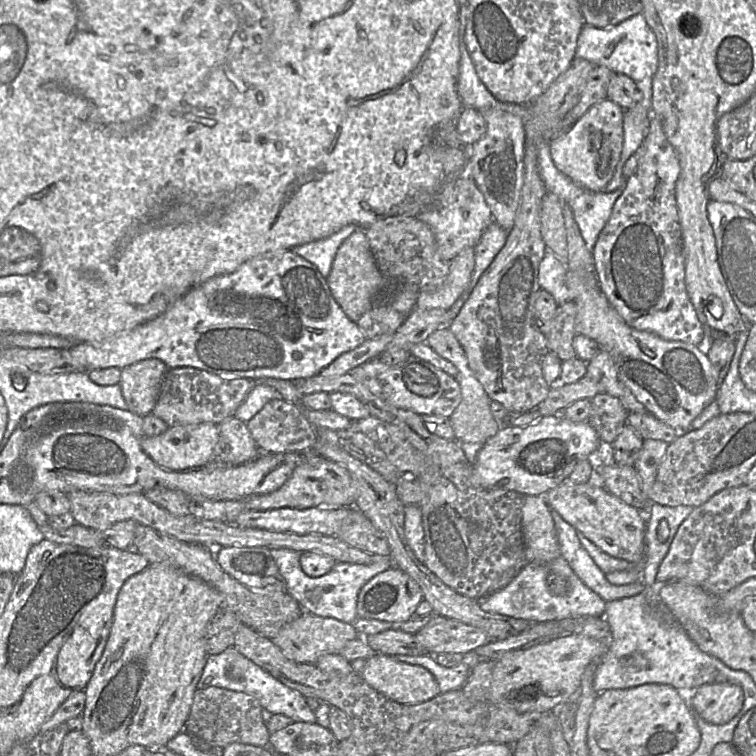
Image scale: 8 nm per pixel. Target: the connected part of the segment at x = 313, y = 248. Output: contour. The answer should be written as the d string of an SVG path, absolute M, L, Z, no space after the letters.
M346 225L329 237L298 245L290 250L315 265L319 272L326 278L330 274L338 248L357 229L358 226L356 225Z

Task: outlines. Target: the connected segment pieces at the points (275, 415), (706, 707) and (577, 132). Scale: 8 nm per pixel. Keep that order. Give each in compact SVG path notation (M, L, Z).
M284 399L270 400L246 424L261 451L266 453L307 452L318 441L318 430L307 420L304 409Z
M732 683L703 684L690 698L692 709L706 722L723 725L731 721L741 710L744 693Z
M609 99L592 106L566 132L549 143L558 170L592 192L603 192L612 179L623 147L623 109Z

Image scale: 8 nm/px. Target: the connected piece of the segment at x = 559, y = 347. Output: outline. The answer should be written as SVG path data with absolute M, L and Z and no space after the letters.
M573 301L560 304L552 324L552 329L547 336L548 347L554 352L561 362L576 357L573 348L575 331L575 318L577 306Z

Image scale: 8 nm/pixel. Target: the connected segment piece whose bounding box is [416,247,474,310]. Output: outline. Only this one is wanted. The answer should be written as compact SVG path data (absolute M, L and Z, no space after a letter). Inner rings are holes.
M464 248L451 260L442 286L433 292L420 294L416 307L422 310L450 308L467 287L473 269L474 248Z

